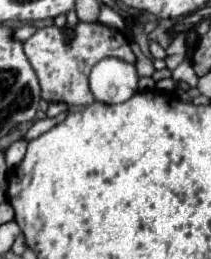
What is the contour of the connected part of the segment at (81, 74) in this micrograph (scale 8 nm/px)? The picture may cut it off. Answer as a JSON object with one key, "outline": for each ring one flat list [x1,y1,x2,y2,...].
{"outline":[[79,23,75,39,67,45,65,35,59,27,49,25,43,29,37,29,25,43,23,51,37,73,41,97,49,103,63,101,67,105,91,105,93,93,89,89,89,73,95,63,99,63,105,57,117,57,127,63,135,61,135,55,129,47,129,41,125,35,113,27,107,27,103,23]]}

